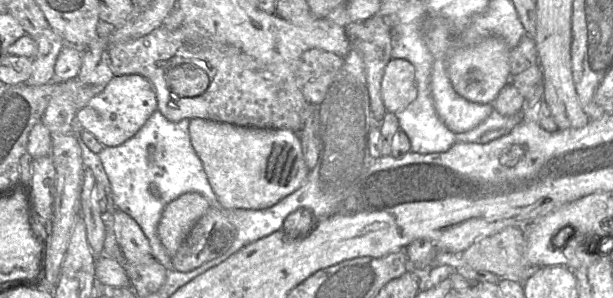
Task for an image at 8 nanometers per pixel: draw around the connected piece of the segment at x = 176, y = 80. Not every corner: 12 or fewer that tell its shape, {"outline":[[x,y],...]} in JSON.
{"outline":[[192,63],[167,71],[167,86],[180,97],[202,95],[207,72]]}

